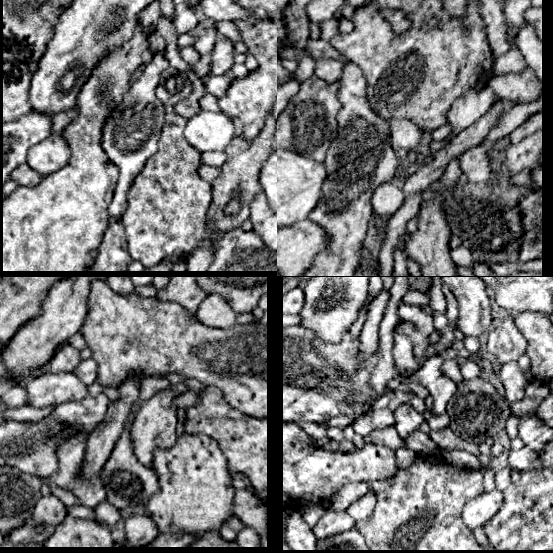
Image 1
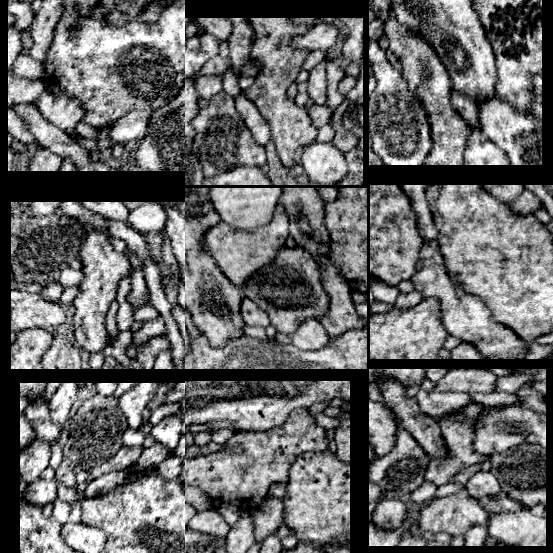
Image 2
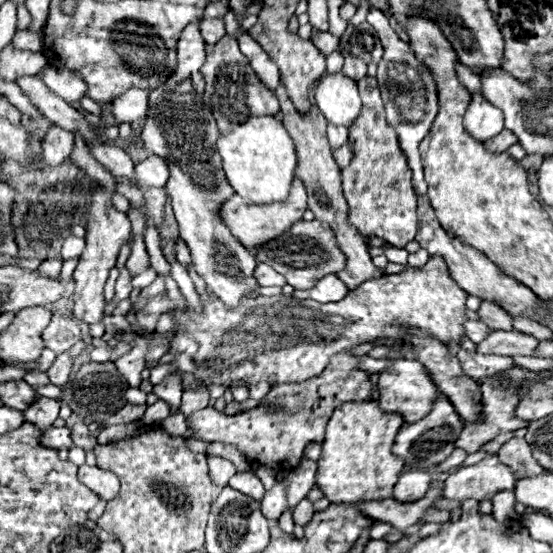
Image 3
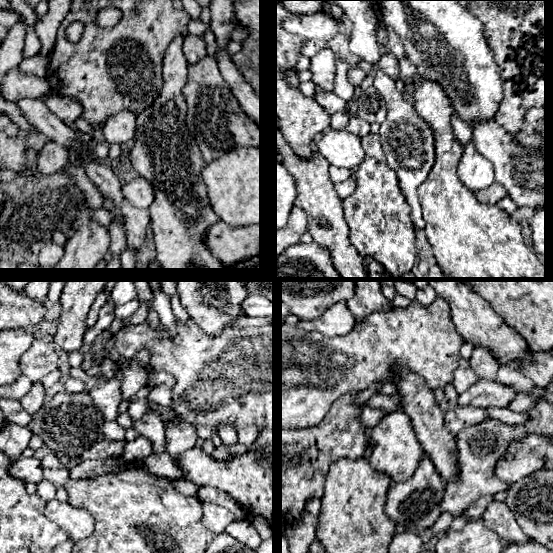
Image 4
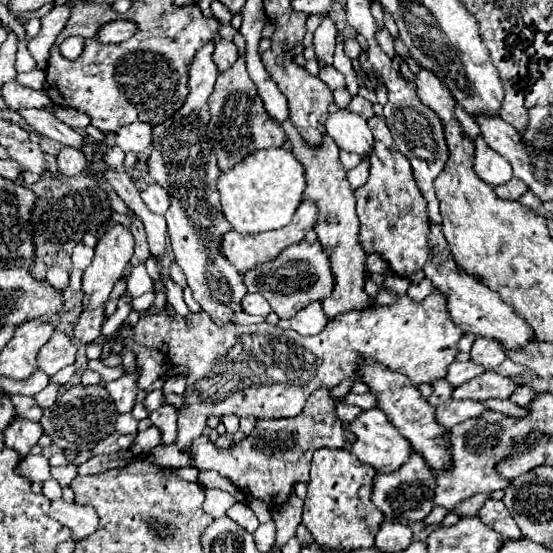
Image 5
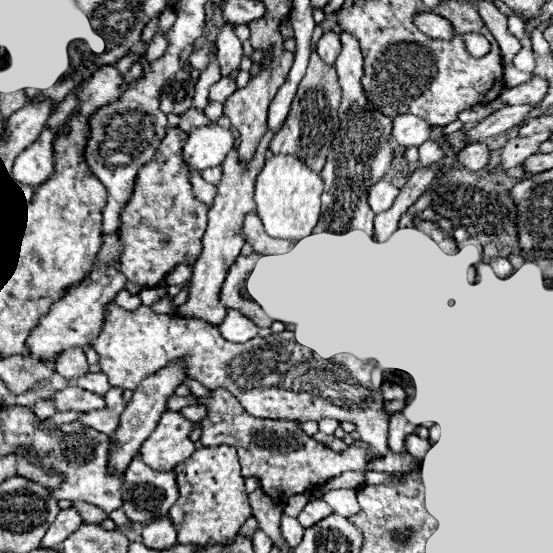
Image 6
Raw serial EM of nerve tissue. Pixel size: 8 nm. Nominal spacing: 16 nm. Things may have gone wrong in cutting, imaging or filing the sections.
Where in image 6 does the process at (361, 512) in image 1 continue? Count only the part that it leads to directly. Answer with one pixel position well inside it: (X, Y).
(344, 503)

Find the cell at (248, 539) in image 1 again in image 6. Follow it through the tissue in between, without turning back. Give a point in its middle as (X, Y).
(263, 546)

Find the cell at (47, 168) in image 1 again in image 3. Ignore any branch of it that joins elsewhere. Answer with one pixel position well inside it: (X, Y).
(485, 123)

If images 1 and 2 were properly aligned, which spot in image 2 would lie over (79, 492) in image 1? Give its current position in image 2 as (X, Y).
(452, 471)

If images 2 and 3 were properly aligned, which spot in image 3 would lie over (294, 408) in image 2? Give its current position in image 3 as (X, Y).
(333, 353)

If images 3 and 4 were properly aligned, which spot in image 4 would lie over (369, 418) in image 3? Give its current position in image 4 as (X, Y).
(362, 475)

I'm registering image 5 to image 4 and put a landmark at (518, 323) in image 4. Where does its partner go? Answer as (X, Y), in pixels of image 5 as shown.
(526, 313)

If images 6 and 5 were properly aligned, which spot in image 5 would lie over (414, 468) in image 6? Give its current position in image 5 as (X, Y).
(150, 460)

